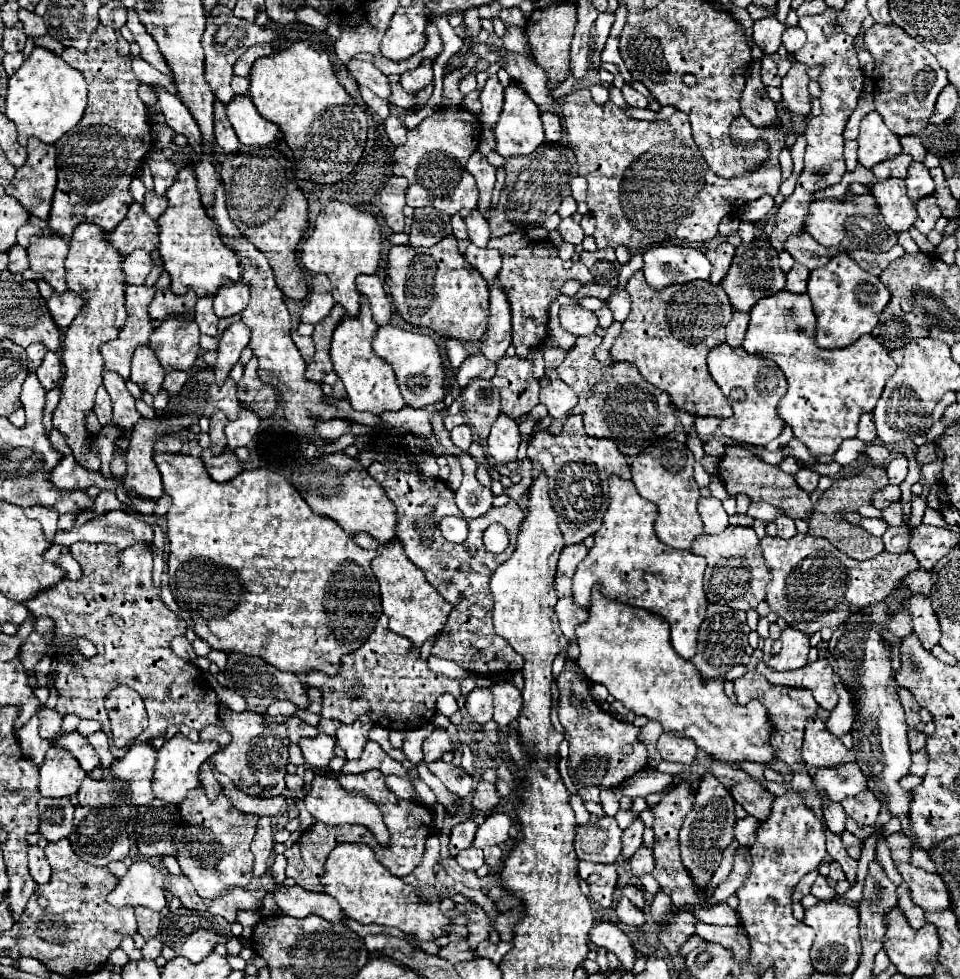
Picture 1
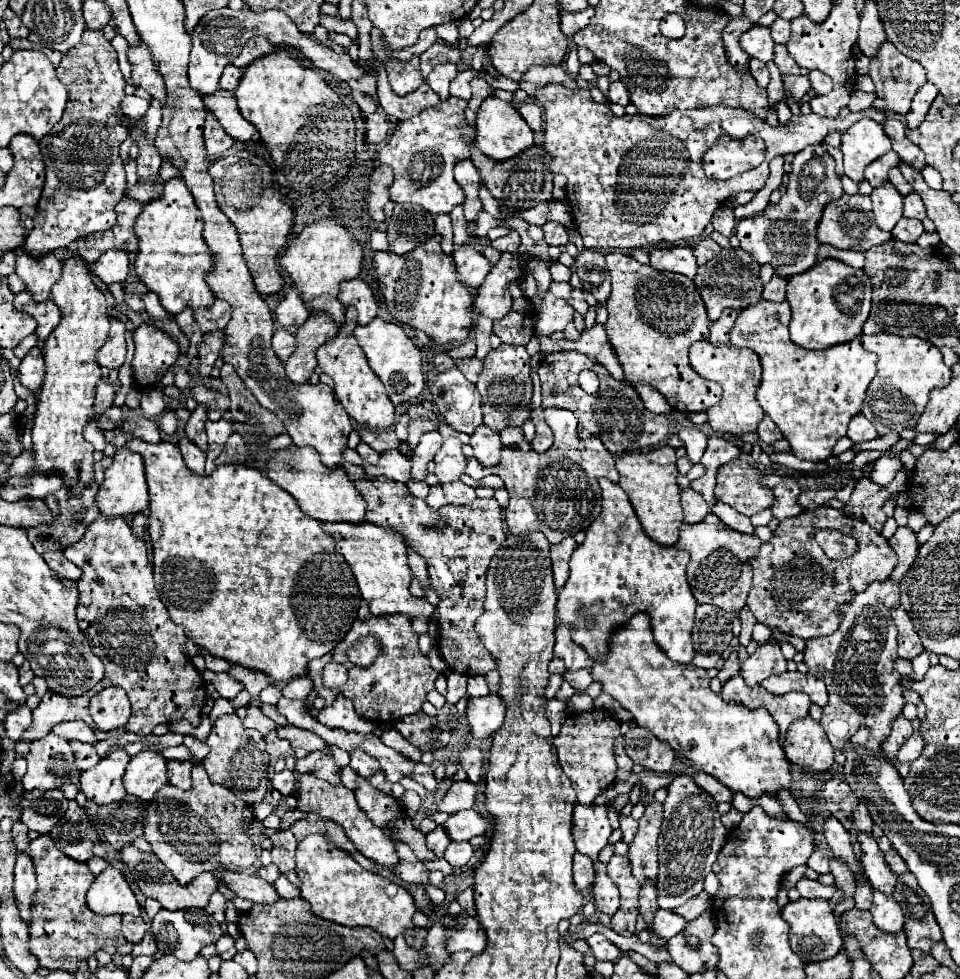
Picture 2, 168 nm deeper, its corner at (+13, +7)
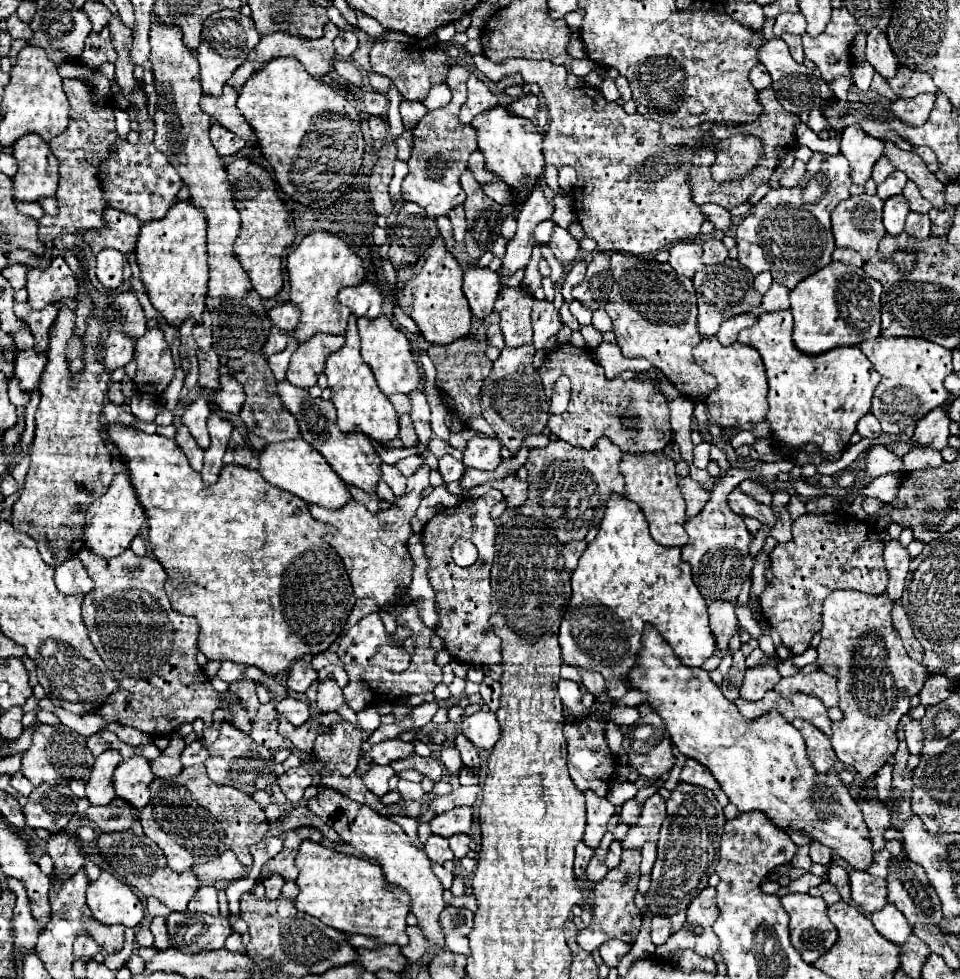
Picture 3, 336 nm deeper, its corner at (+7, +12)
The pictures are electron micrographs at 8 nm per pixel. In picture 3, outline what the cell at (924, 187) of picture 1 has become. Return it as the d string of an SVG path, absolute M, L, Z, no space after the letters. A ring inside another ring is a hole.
M894 172L882 184L878 184L878 196L882 200L888 200L892 196L898 196L902 192L902 188L904 188L906 182L908 182L908 178L906 178L904 172Z

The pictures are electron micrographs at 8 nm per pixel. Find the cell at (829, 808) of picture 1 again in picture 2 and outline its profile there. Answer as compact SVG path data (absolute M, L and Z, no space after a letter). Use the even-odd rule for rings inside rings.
M828 815L824 819L824 837L830 847L830 853L834 857L840 857L842 861L846 861L856 875L860 871L860 867L858 867L858 861L856 861L852 845L850 845L850 833L842 827L842 823L838 823L838 819L834 819L834 815Z

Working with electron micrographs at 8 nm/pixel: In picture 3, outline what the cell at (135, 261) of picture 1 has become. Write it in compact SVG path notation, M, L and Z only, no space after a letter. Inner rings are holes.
M106 248L96 256L96 278L108 290L116 290L124 282L122 268L124 268L124 254L114 248Z

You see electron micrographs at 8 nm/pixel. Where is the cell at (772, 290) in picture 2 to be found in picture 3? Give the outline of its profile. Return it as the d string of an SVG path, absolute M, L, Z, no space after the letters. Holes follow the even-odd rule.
M772 284L770 290L764 294L762 298L762 306L760 312L780 312L780 310L788 310L790 302L788 302L788 290L784 290L784 286L780 284Z

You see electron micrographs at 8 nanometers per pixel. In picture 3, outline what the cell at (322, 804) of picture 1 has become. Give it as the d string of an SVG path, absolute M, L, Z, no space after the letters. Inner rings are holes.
M320 788L318 798L308 800L308 808L322 820L330 822L330 826L342 836L342 840L346 840L348 844L358 848L362 854L366 854L370 860L376 860L380 864L386 886L398 886L410 896L410 912L418 918L418 926L422 928L424 938L444 948L444 934L438 920L440 912L446 908L446 902L442 898L444 888L438 876L432 872L432 862L426 856L426 852L416 848L396 822L380 816L376 810L372 810L366 804L346 798L344 794L336 790Z

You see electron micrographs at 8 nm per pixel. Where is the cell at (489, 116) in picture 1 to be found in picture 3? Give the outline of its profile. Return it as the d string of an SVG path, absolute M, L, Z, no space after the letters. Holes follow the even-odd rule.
M474 74L468 78L468 100L460 108L460 122L470 124L474 116L494 108L498 104L498 98L490 92L490 88L478 80Z

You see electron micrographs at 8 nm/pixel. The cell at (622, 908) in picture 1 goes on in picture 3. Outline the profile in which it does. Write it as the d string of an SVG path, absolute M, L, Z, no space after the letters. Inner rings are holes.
M612 832L604 834L604 838L602 838L600 844L598 844L598 848L594 850L594 856L592 856L592 860L588 862L588 866L586 866L586 876L588 876L590 882L602 880L604 874L608 872L608 868L606 868L606 864L604 864L604 858L606 858L606 852L608 852L608 846L612 844L612 840L614 840Z

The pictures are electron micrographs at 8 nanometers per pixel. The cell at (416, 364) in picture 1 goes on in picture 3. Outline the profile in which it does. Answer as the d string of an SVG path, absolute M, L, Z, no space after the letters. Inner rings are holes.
M380 316L376 320L370 318L358 318L358 334L362 338L362 360L372 368L376 382L380 390L390 396L396 392L410 394L412 390L422 390L422 372L416 366L416 358L410 350L410 342L404 332L392 326L392 322L386 316Z

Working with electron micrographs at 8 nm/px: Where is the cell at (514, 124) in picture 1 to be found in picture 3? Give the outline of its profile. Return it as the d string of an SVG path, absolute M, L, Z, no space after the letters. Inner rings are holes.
M496 106L480 116L476 116L470 126L478 136L478 150L484 154L484 166L488 172L496 174L502 182L508 184L516 196L516 208L526 202L526 196L536 186L540 174L544 172L544 154L542 154L542 134L538 128L526 120L508 114L506 108Z

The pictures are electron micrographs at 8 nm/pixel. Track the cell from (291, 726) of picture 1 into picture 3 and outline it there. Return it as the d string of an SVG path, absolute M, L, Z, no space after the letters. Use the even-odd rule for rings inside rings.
M236 680L230 684L230 690L240 698L242 706L246 708L248 716L254 718L258 712L258 696L256 696L256 682L252 680Z

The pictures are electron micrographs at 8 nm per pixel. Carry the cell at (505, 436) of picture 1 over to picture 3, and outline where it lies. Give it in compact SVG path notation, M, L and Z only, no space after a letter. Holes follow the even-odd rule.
M474 436L472 440L468 440L468 446L462 454L464 454L462 462L464 462L466 468L496 470L498 464L502 462L502 458L500 458L500 440L494 440L494 438Z

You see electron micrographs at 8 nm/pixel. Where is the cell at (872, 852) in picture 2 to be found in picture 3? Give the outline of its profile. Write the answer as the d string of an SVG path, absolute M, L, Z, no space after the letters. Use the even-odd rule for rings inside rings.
M646 626L642 634L642 650L638 654L638 664L630 670L630 684L648 694L648 702L654 712L658 712L666 724L666 730L676 744L676 748L700 762L704 768L712 772L720 788L726 792L728 800L740 812L762 812L778 830L794 828L800 834L810 836L810 840L828 846L834 854L844 858L852 868L866 870L872 864L872 846L868 846L868 838L864 834L864 822L860 818L860 808L856 800L850 796L850 788L836 774L818 774L808 756L804 738L800 732L792 728L776 710L760 716L754 722L748 722L732 704L724 698L720 688L710 680L708 672L702 668L686 668L674 650L664 642L656 628Z

